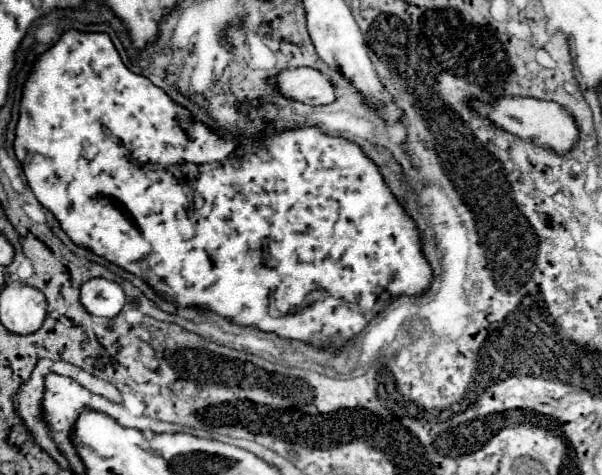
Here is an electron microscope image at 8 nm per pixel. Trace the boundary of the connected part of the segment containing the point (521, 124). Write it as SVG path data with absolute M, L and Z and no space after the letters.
M502 97L500 101L496 101L496 105L490 105L486 109L486 113L492 121L496 121L496 125L500 125L500 129L510 131L516 137L528 139L528 141L536 143L538 147L550 149L558 155L566 155L578 143L578 133L580 133L578 123L562 105L552 103L552 101L540 101L540 99L530 99L530 97L528 99L524 99L524 97Z

